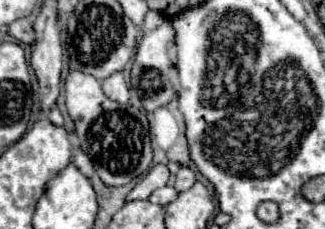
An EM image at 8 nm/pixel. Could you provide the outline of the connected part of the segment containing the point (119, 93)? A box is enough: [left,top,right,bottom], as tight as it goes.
[103,74,129,104]

